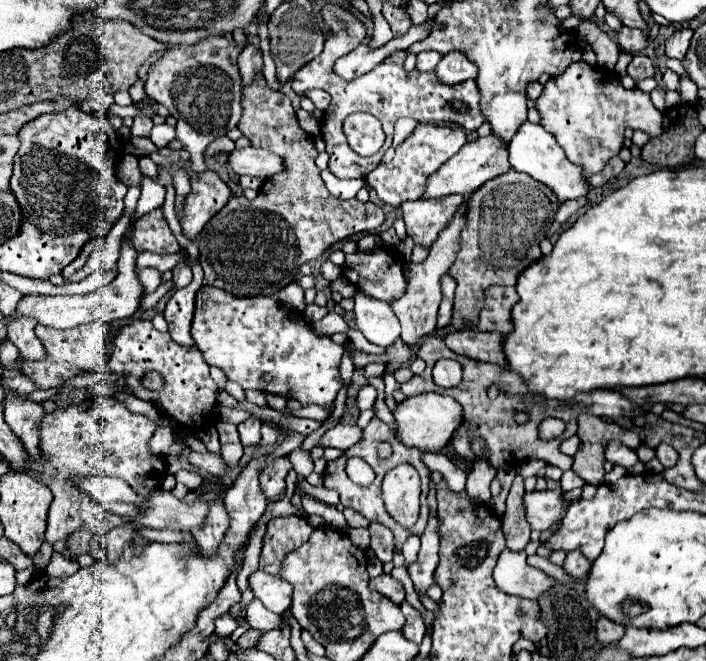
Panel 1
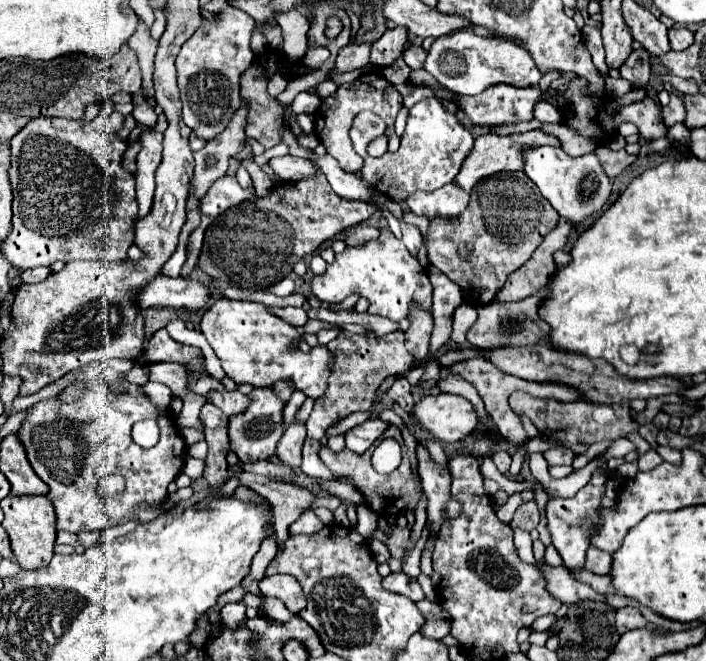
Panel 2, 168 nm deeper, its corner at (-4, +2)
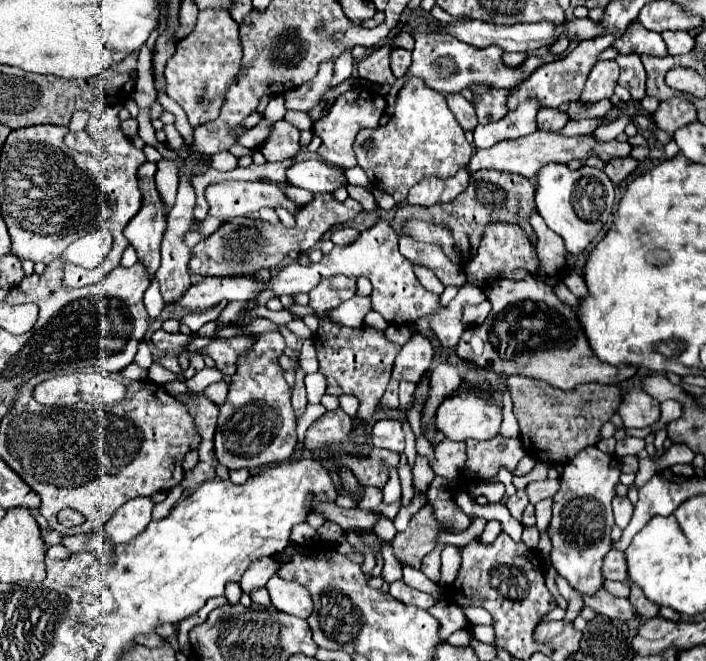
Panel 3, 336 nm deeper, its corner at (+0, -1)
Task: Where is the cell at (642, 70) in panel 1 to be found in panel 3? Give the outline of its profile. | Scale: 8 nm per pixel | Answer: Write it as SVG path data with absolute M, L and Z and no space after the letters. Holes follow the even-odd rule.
M618 55L616 57L616 63L620 65L620 79L618 83L622 87L626 87L632 95L632 99L640 101L644 95L646 95L646 71L644 71L644 65L640 61L638 55Z

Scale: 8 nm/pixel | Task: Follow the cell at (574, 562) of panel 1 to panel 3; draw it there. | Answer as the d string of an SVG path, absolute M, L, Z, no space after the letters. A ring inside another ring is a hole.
M608 551L602 561L602 575L604 579L612 581L626 581L626 559L622 551Z

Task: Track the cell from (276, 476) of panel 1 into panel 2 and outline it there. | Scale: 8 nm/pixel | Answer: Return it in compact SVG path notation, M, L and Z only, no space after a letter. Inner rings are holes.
M294 420L294 422L286 428L282 440L278 442L276 456L278 456L286 466L300 466L304 440L306 440L306 424Z

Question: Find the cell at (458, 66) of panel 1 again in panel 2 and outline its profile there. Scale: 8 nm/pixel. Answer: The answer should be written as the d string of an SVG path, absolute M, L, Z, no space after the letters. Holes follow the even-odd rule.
M472 30L454 32L448 36L436 38L428 50L428 56L422 68L428 74L432 74L444 88L454 90L460 96L480 94L482 90L494 84L510 84L510 86L524 88L540 80L540 70L524 48L504 38L482 38Z

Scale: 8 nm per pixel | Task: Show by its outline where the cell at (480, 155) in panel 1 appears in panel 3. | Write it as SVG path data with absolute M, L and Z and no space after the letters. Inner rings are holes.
M534 131L526 137L518 137L518 139L508 139L508 141L500 141L494 147L488 149L476 149L474 157L470 159L470 165L466 167L468 173L476 173L480 169L496 169L496 171L506 171L506 173L516 173L522 177L528 177L530 181L534 181L534 173L538 173L538 169L550 161L554 163L568 163L572 159L580 159L590 155L598 155L604 161L612 159L612 157L628 157L630 155L630 143L620 143L620 141L608 141L602 145L596 145L594 137L560 137L554 133L546 133L546 131Z

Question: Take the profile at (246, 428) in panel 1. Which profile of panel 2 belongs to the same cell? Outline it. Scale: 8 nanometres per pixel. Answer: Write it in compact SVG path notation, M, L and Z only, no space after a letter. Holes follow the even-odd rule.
M254 388L250 394L250 404L246 412L230 416L228 420L228 440L230 450L240 458L240 462L260 462L268 460L276 454L276 444L282 438L286 426L284 426L284 406L286 402L280 400L272 388Z

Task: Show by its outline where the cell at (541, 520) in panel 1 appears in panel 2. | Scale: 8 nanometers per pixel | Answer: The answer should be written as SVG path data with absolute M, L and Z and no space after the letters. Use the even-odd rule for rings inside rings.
M606 464L598 466L590 478L590 482L574 496L574 498L552 498L546 506L546 520L548 520L548 530L552 534L552 544L558 550L558 554L564 560L564 566L570 570L576 568L584 568L586 564L586 550L592 548L590 538L594 536L594 532L602 526L602 498L604 498L604 490L606 490L606 482L608 482L608 474L606 474Z

